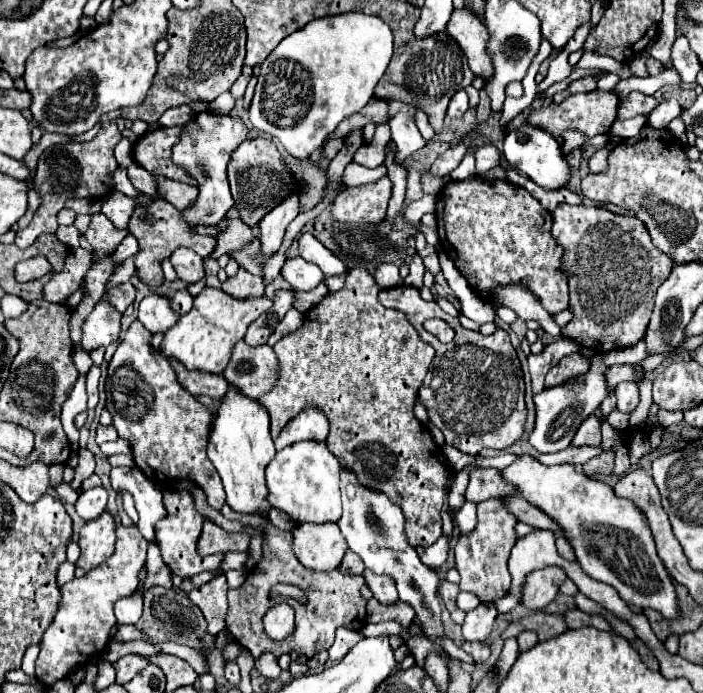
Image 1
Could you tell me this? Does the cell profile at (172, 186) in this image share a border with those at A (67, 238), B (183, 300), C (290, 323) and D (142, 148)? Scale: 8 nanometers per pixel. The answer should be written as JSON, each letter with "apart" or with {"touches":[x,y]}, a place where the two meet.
{"A":"apart","B":"apart","C":"apart","D":{"touches":[174,179]}}

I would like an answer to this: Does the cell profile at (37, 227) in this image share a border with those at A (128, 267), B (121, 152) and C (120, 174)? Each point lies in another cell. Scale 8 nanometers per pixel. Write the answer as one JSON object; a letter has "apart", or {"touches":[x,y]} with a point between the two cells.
{"A":"apart","B":{"touches":[114,154]},"C":{"touches":[112,178]}}

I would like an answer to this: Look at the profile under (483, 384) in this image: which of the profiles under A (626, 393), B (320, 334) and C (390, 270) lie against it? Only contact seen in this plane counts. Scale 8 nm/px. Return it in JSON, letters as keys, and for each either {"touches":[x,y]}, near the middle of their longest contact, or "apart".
{"A":"apart","B":{"touches":[416,331]},"C":{"touches":[392,286]}}

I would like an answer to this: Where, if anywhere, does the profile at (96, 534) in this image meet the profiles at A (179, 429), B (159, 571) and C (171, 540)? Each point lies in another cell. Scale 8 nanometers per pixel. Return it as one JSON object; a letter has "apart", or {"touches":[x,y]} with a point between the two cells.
{"A":"apart","B":"apart","C":"apart"}

